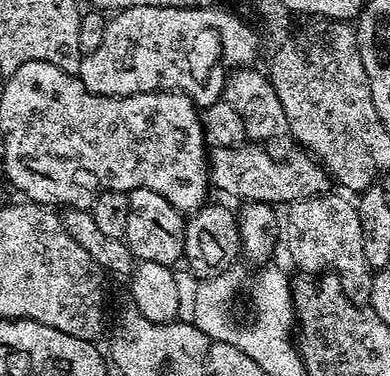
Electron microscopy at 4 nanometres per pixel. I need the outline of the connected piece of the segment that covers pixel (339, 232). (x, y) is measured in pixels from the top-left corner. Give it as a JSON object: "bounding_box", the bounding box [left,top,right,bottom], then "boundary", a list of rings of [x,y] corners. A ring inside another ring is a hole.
{"bounding_box":[281,194,373,306],"boundary":[[[324,194],[314,196],[313,198],[305,198],[298,200],[292,204],[286,205],[287,221],[281,224],[281,240],[287,243],[287,256],[293,263],[299,267],[298,271],[303,274],[334,274],[341,286],[345,290],[345,294],[355,304],[364,306],[369,305],[369,290],[373,287],[371,277],[373,269],[365,262],[365,244],[363,235],[361,234],[361,218],[359,217],[358,207],[354,203],[351,204],[346,200],[348,197],[331,196],[332,194]]]}

